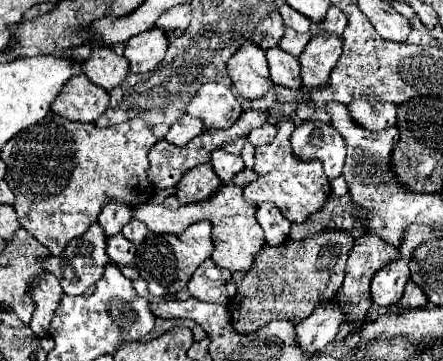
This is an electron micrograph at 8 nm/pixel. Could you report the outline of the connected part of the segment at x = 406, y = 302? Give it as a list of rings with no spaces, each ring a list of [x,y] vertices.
[[[409,281],[407,287],[405,287],[405,293],[403,297],[397,301],[397,307],[403,307],[403,309],[413,309],[413,307],[427,307],[427,295],[413,283]]]

